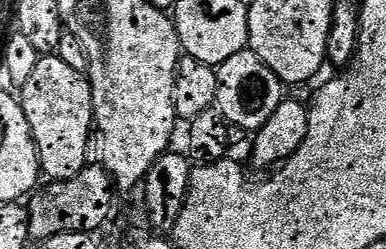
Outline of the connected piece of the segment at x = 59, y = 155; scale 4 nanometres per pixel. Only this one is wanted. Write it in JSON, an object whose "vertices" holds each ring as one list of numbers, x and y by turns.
{"vertices":[[59,56,38,57,35,72,27,84,19,87,19,101,31,128,41,173,50,183,66,182,85,169,89,154,89,133,95,130,93,121,93,93,89,79,74,70]]}

